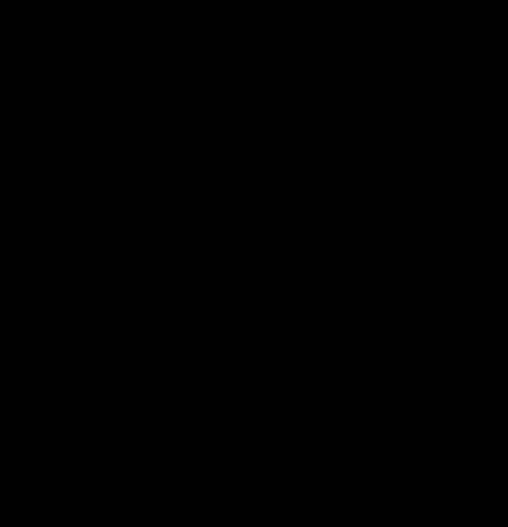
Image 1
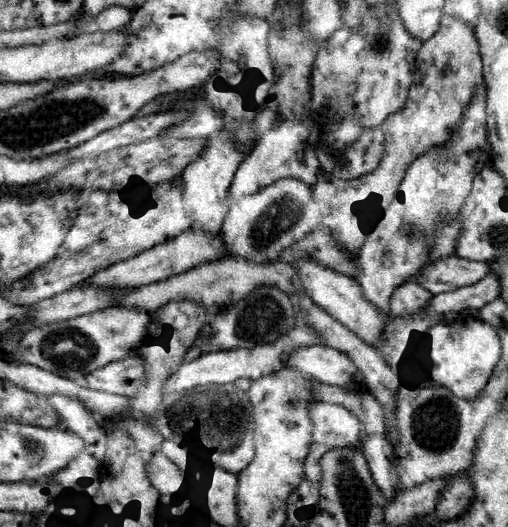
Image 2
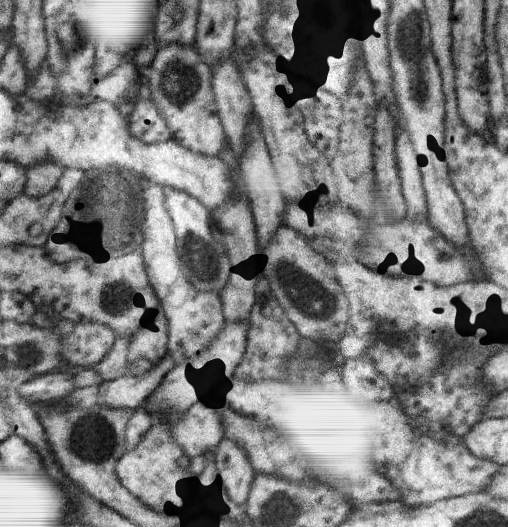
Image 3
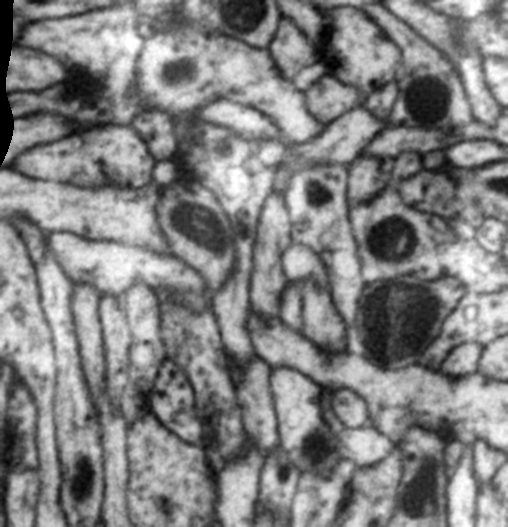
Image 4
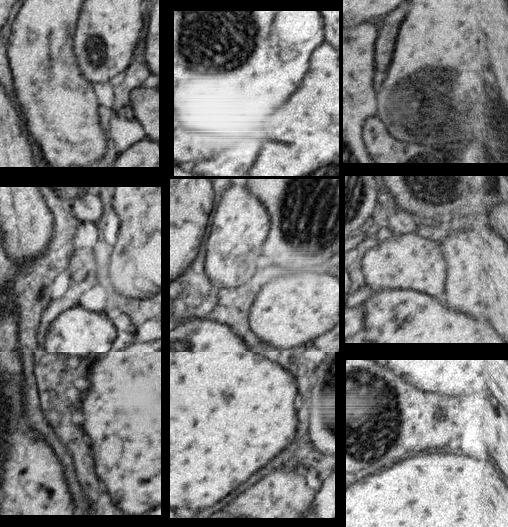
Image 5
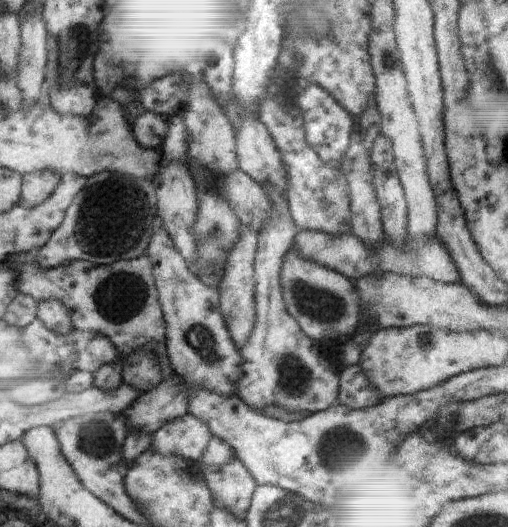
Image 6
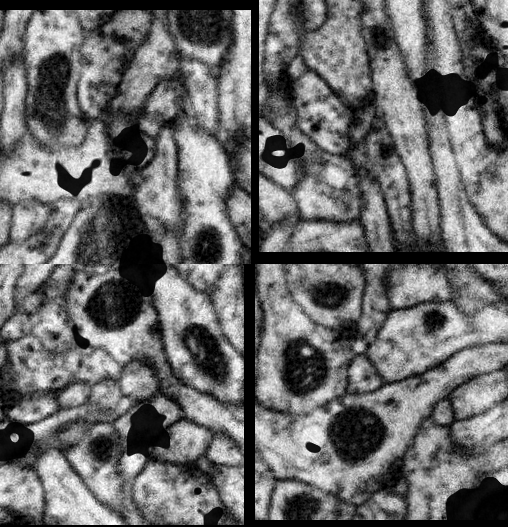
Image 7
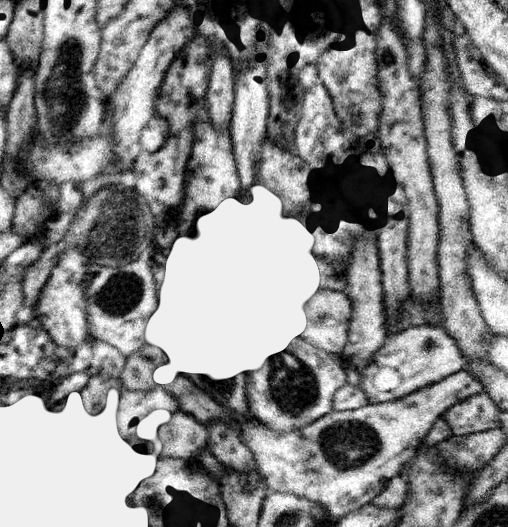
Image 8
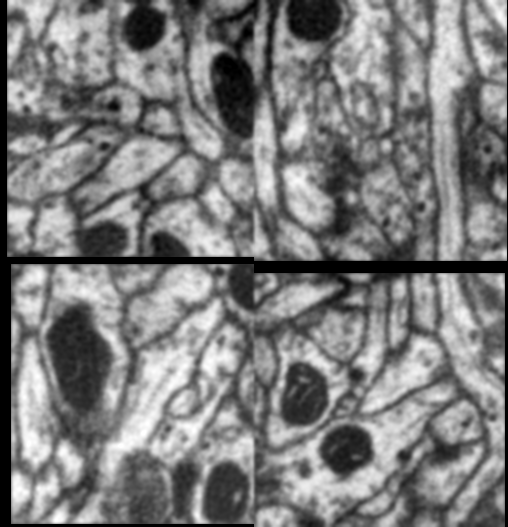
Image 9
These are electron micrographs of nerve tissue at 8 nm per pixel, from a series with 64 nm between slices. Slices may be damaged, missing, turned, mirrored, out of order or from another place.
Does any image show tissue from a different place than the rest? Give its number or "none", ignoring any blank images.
5

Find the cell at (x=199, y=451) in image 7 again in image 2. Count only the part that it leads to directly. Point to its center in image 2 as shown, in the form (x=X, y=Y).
(x=410, y=297)

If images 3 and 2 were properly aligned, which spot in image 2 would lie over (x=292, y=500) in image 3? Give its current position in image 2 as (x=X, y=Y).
(x=487, y=223)

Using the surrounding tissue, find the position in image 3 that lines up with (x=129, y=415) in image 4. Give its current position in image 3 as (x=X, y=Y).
(x=368, y=104)

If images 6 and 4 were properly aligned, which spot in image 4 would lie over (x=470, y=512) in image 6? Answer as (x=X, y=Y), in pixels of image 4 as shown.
(x=56, y=1)

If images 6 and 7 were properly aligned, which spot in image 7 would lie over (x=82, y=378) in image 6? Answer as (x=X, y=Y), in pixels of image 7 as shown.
(x=81, y=389)

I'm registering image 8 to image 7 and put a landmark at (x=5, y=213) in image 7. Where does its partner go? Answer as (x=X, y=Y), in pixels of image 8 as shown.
(x=10, y=192)

